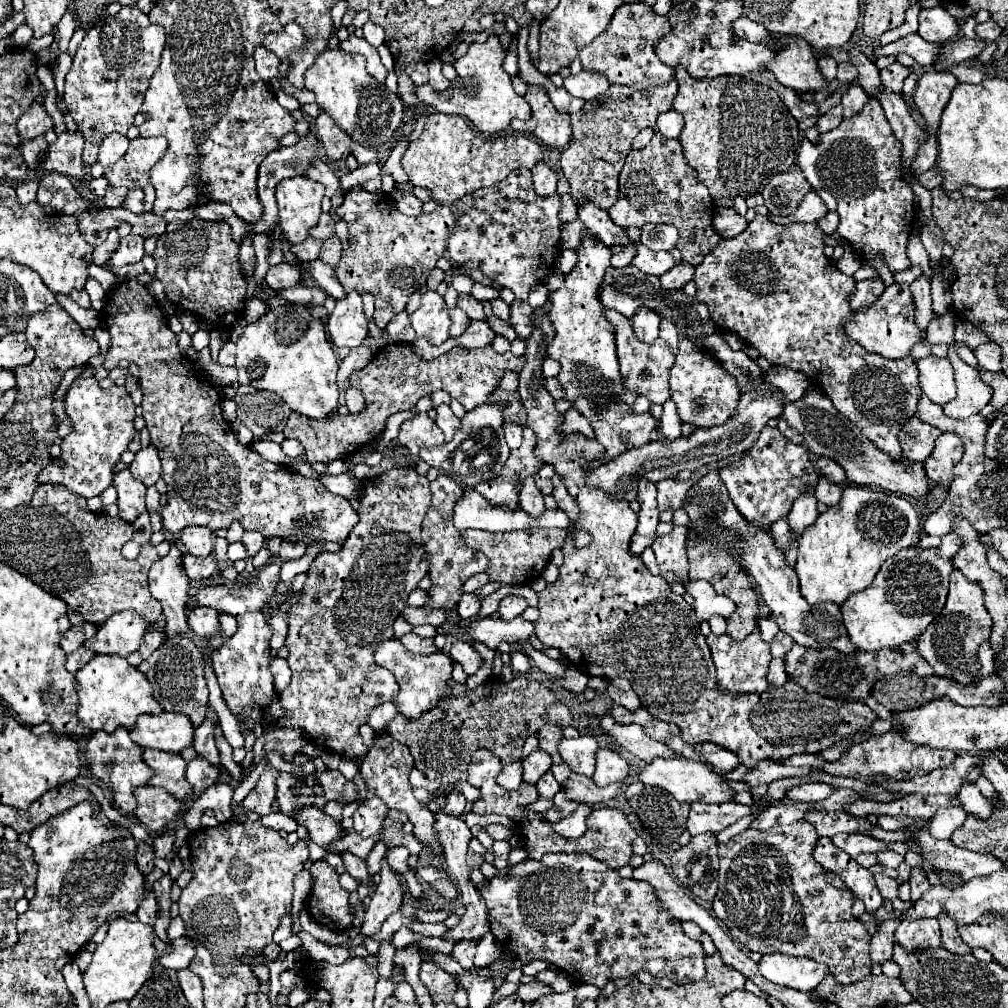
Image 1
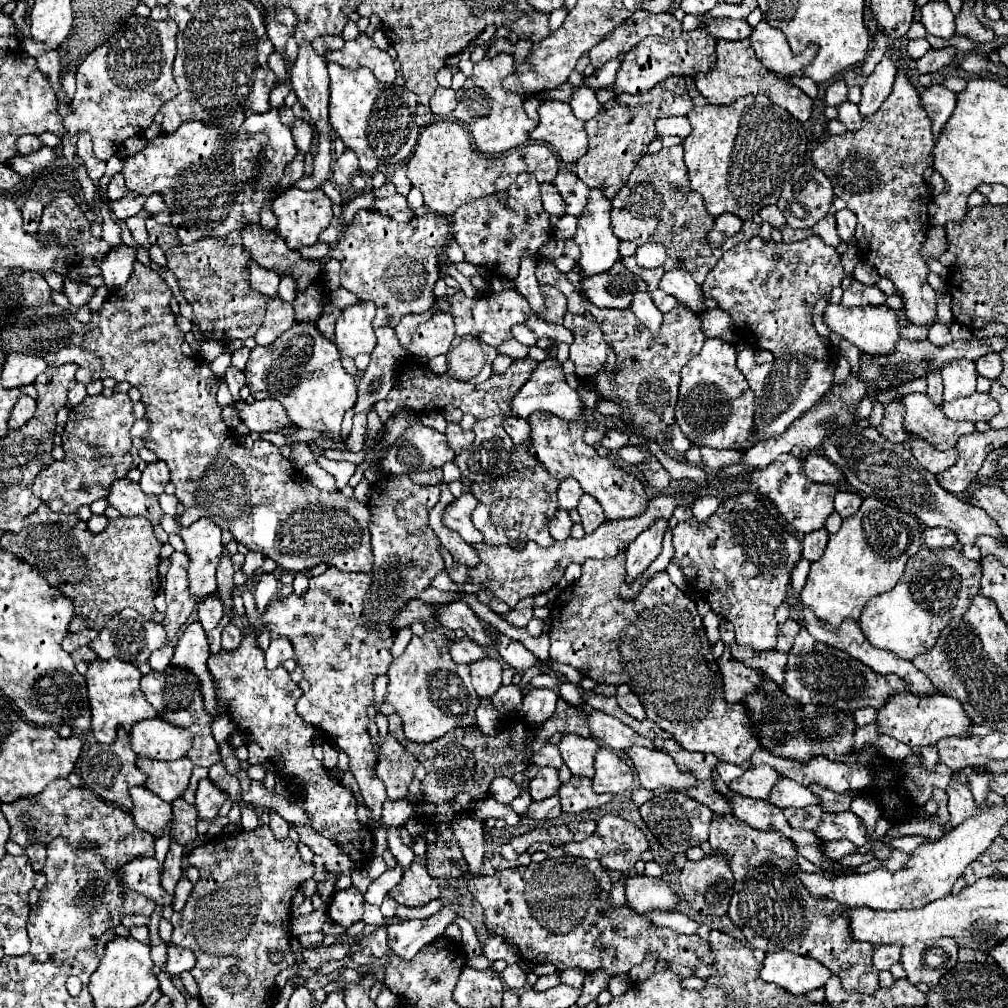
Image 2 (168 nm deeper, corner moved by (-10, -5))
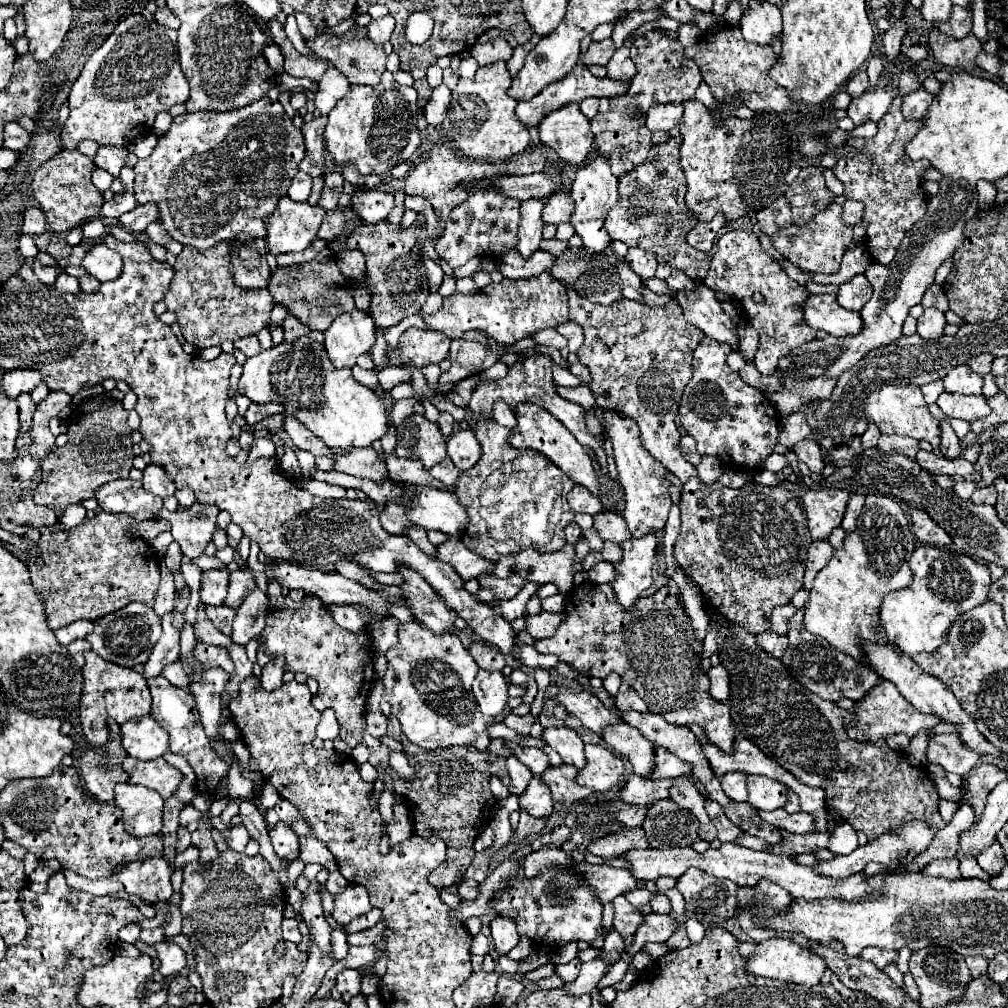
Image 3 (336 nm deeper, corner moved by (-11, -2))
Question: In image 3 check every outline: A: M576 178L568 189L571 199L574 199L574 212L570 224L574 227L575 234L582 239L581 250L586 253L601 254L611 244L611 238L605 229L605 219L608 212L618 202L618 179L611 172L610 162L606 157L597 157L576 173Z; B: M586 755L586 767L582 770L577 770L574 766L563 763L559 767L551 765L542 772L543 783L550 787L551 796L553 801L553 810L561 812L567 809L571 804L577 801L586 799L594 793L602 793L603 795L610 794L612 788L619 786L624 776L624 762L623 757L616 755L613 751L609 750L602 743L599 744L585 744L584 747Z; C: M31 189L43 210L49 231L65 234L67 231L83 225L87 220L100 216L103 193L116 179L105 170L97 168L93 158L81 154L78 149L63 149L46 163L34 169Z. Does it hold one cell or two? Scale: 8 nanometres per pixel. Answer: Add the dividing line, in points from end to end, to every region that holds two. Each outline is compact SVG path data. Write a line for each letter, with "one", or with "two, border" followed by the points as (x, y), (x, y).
A: one
B: two, border (579, 771), (576, 780), (581, 785), (590, 787), (595, 792)
C: two, border (96, 168), (90, 173), (90, 178), (93, 185), (102, 191)

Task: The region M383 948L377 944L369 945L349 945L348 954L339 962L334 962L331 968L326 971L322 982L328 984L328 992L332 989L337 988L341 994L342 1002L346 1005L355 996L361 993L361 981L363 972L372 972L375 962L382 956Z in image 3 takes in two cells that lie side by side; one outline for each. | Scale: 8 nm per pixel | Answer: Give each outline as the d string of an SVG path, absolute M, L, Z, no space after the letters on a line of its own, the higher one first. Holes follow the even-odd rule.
M377 944L349 945L348 954L339 962L334 962L326 971L322 982L328 984L328 992L336 985L336 975L342 970L353 969L372 972L375 962L382 956L383 948Z
M353 969L342 970L336 975L335 988L340 992L342 1002L345 1002L346 1005L361 993L362 975L363 972Z

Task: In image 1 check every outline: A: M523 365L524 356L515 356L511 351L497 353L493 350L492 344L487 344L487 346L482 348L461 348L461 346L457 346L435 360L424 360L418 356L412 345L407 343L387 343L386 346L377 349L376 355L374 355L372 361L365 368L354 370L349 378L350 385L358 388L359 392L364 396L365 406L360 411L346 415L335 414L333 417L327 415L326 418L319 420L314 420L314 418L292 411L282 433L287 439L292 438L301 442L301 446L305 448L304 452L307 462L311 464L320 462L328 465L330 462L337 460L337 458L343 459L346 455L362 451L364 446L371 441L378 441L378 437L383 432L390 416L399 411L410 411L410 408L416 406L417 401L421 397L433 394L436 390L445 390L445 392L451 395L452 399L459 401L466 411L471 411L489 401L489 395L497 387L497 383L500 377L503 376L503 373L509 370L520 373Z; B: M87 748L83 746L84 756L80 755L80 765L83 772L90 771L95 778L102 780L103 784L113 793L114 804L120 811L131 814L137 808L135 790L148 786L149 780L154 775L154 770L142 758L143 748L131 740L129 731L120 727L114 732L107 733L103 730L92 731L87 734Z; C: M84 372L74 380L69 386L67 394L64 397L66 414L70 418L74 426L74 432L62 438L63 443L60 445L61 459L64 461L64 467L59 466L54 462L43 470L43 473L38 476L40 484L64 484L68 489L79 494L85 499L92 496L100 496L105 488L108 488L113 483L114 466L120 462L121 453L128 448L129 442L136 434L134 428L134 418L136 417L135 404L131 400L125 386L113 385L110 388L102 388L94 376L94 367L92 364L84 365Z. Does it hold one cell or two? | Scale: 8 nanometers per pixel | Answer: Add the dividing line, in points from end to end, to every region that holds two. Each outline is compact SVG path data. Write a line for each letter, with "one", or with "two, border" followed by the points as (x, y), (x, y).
A: one
B: one
C: one

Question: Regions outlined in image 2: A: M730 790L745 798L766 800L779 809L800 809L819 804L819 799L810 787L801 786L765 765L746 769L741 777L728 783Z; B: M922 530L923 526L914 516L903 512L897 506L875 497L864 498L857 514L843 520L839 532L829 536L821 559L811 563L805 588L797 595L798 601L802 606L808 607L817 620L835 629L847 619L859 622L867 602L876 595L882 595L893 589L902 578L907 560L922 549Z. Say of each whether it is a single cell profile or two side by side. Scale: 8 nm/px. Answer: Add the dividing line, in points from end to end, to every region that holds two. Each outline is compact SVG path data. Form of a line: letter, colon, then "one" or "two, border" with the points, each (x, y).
A: two, border (780, 776), (770, 788), (766, 800)
B: one

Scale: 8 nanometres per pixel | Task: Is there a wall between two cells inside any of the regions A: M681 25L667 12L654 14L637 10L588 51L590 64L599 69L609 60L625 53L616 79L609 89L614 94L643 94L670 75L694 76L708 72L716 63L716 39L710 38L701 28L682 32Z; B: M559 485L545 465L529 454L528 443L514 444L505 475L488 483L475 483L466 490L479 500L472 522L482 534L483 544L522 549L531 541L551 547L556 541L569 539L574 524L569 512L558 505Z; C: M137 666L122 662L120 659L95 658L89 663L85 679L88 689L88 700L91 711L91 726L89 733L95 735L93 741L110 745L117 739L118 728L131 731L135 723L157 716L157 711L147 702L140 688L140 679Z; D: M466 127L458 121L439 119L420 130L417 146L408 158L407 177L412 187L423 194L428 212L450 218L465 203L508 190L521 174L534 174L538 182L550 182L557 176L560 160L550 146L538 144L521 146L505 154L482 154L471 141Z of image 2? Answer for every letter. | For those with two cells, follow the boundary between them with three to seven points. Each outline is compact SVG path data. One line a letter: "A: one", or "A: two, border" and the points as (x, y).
A: two, border (681, 31), (679, 35), (671, 38), (648, 35), (625, 53)
B: two, border (559, 507), (547, 524), (548, 531), (556, 540)
C: one
D: one

